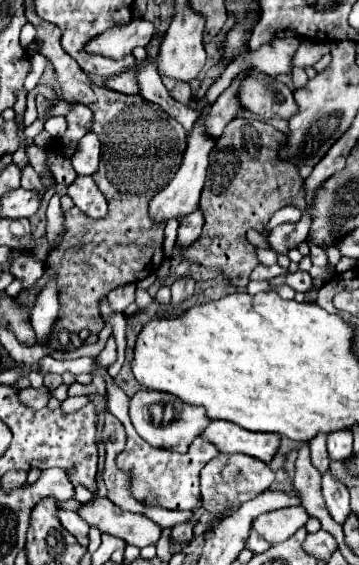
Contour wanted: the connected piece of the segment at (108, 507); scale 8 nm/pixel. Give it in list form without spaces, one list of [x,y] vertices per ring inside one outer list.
[[[94,497],[78,513],[82,513],[86,523],[96,525],[102,533],[124,539],[128,545],[156,545],[156,541],[162,537],[162,529],[158,523],[142,513],[122,511],[108,497]]]

